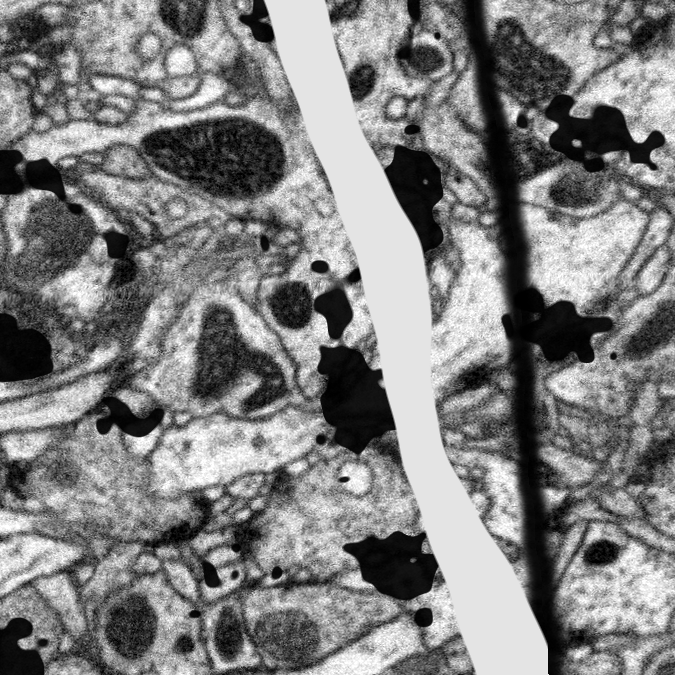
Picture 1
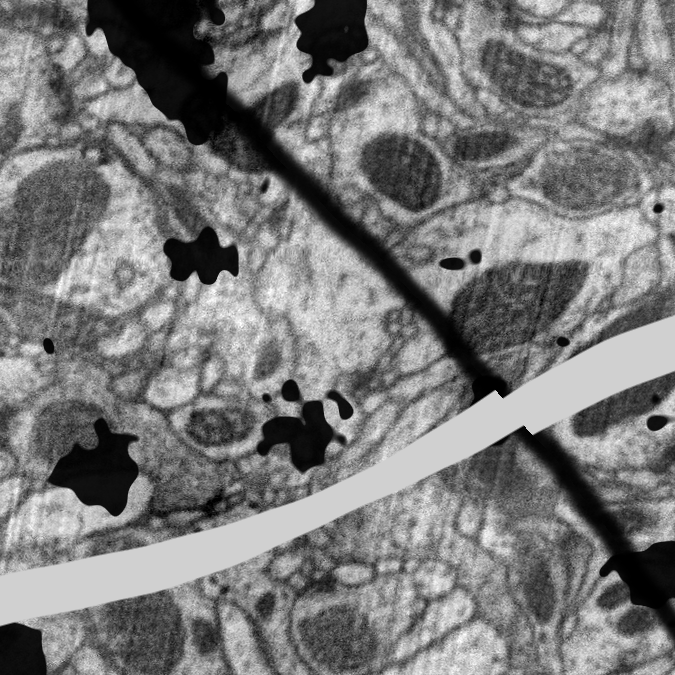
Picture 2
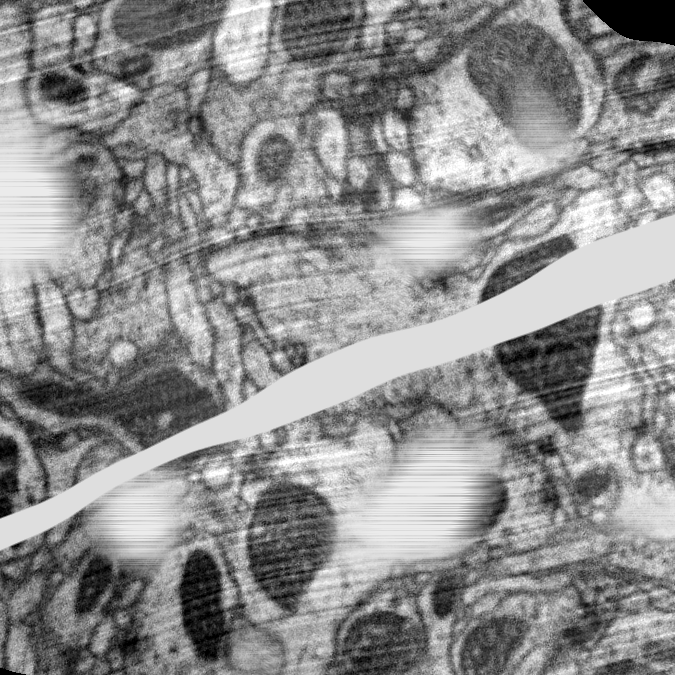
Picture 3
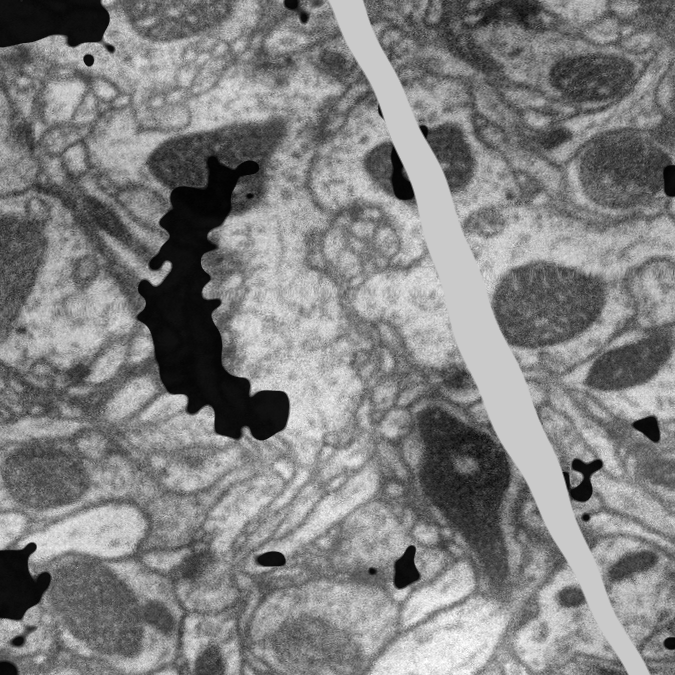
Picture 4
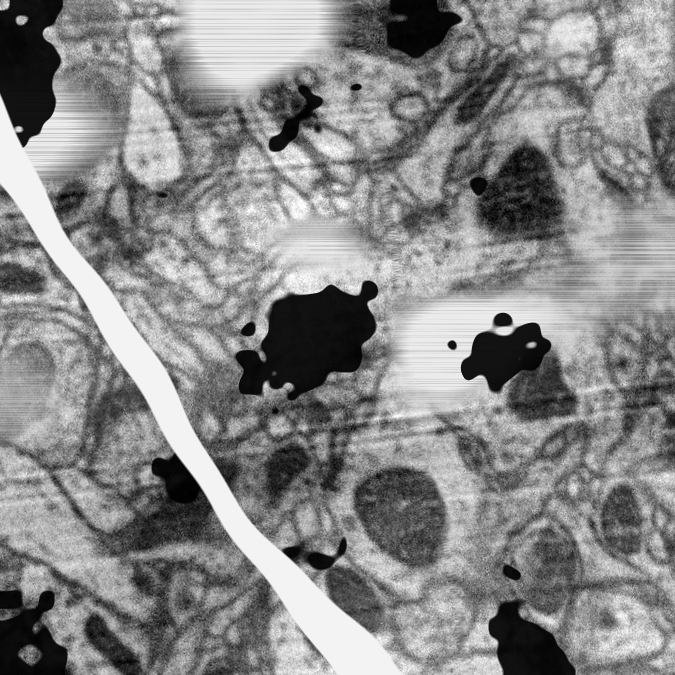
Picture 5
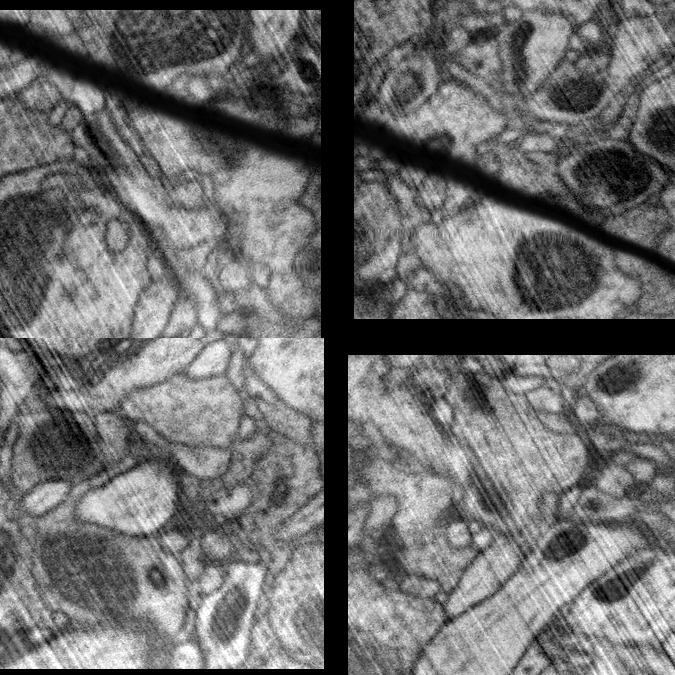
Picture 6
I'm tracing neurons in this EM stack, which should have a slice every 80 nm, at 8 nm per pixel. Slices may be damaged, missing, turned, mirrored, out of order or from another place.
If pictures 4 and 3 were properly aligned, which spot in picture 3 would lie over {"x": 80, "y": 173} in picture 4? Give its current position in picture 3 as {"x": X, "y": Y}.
{"x": 582, "y": 184}

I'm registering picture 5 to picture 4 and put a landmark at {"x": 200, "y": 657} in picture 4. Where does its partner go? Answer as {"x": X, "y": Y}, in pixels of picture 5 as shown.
{"x": 8, "y": 266}

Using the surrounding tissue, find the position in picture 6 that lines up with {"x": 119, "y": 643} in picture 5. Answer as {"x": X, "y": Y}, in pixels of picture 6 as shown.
{"x": 621, "y": 573}

